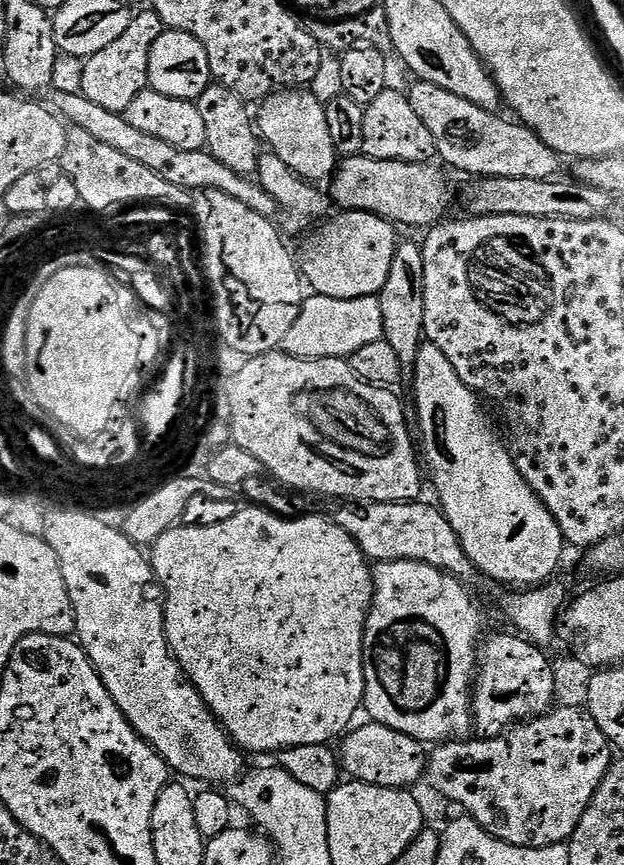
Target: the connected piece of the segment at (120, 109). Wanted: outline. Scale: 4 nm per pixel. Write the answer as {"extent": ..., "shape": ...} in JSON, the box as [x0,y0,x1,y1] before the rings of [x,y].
{"extent":[81,11,166,114],"shape":[[[137,11],[135,15],[133,15],[130,26],[126,26],[125,32],[123,32],[115,42],[110,42],[110,46],[106,46],[106,50],[98,50],[98,54],[89,56],[84,61],[81,92],[83,92],[86,98],[90,98],[90,102],[95,102],[95,104],[102,106],[105,110],[123,114],[126,110],[126,106],[130,106],[130,102],[134,102],[134,98],[138,98],[138,94],[142,94],[142,90],[148,87],[150,46],[154,46],[154,42],[158,42],[158,38],[166,29],[156,11],[147,11],[148,12]]]}

